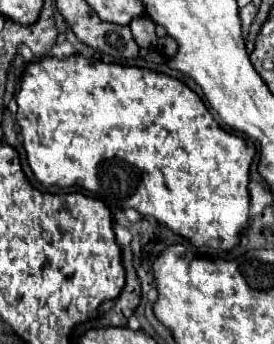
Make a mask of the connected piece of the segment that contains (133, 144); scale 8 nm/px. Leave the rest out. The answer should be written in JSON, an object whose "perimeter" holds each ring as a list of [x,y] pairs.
{"perimeter":[[[46,55],[46,57],[40,57],[40,61],[26,65],[26,69],[22,73],[20,91],[16,95],[16,103],[18,103],[16,123],[20,125],[20,133],[24,137],[24,149],[28,155],[28,165],[34,171],[34,177],[42,185],[58,185],[58,187],[78,185],[78,187],[84,187],[84,189],[92,191],[94,195],[98,195],[98,199],[102,199],[108,207],[136,209],[144,217],[154,217],[156,221],[160,221],[162,225],[172,229],[176,235],[186,237],[194,247],[214,247],[214,249],[230,251],[238,243],[242,231],[248,227],[250,195],[248,195],[246,185],[248,185],[250,163],[254,157],[254,143],[250,139],[226,133],[214,121],[214,117],[210,115],[210,111],[206,109],[202,99],[192,89],[188,89],[182,81],[172,79],[164,73],[150,71],[150,69],[124,67],[124,65],[116,65],[116,63],[102,63],[96,59],[86,59],[82,55],[70,55],[64,59],[54,57],[54,55]]]}

